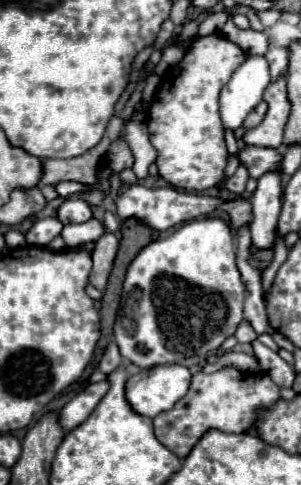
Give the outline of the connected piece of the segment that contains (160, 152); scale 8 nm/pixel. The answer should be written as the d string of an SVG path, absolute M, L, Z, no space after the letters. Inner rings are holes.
M223 34L195 38L183 56L163 78L147 112L151 144L157 150L159 176L181 190L207 190L223 180L229 158L225 128L219 114L219 92L247 54Z

